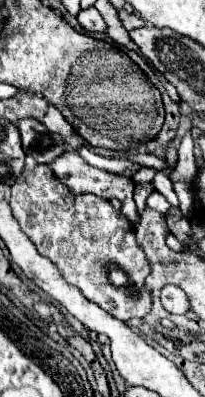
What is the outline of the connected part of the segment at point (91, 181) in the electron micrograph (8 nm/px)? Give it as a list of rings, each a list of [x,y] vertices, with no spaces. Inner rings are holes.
[[[64,152],[48,166],[68,190],[86,190],[106,200],[112,200],[112,198],[120,200],[122,214],[126,216],[126,220],[132,226],[138,224],[138,210],[132,198],[132,192],[134,192],[132,178],[94,168],[86,164],[76,152]]]

